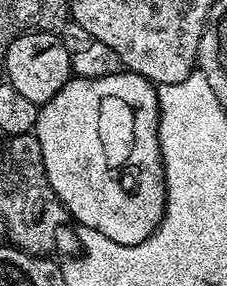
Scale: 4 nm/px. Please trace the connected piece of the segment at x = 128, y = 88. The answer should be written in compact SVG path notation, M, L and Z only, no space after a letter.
M127 70L106 78L69 79L68 84L39 109L34 135L42 150L48 185L80 228L98 230L98 234L106 234L106 238L122 246L134 246L156 233L156 228L164 220L164 207L168 204L164 159L160 156L157 85Z

